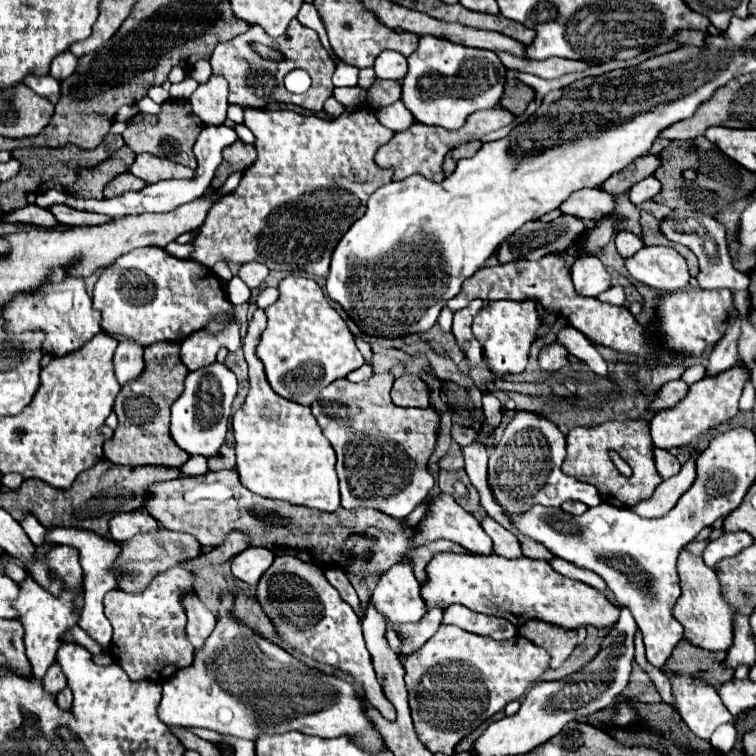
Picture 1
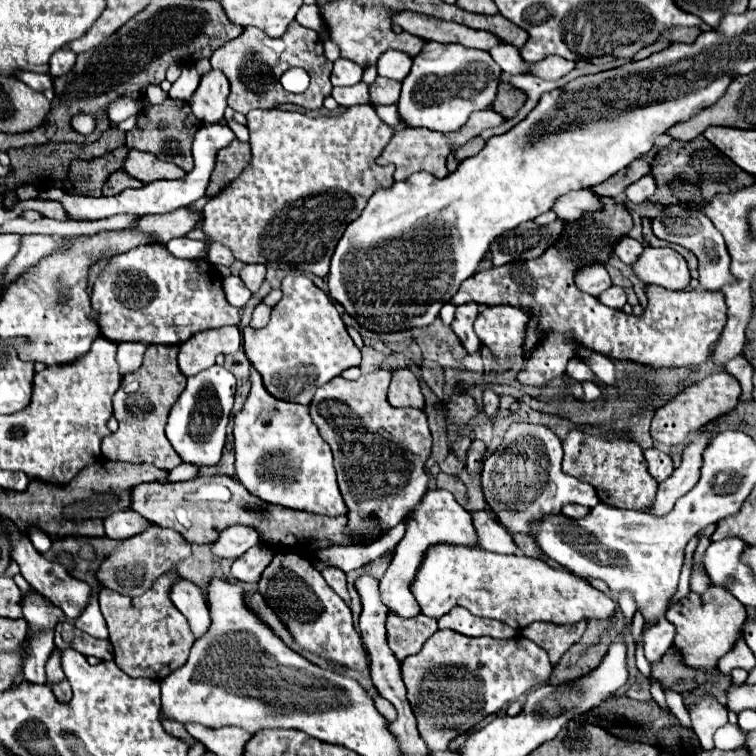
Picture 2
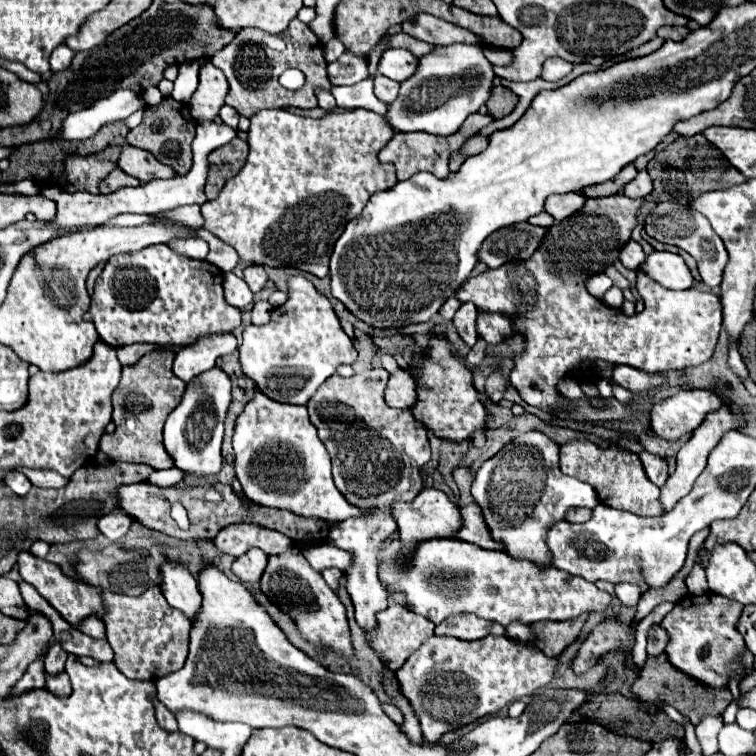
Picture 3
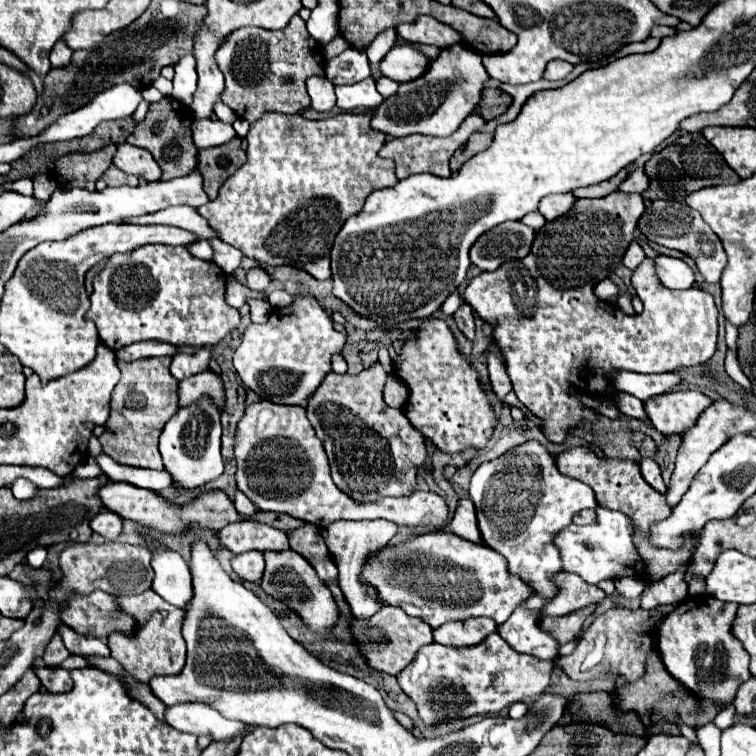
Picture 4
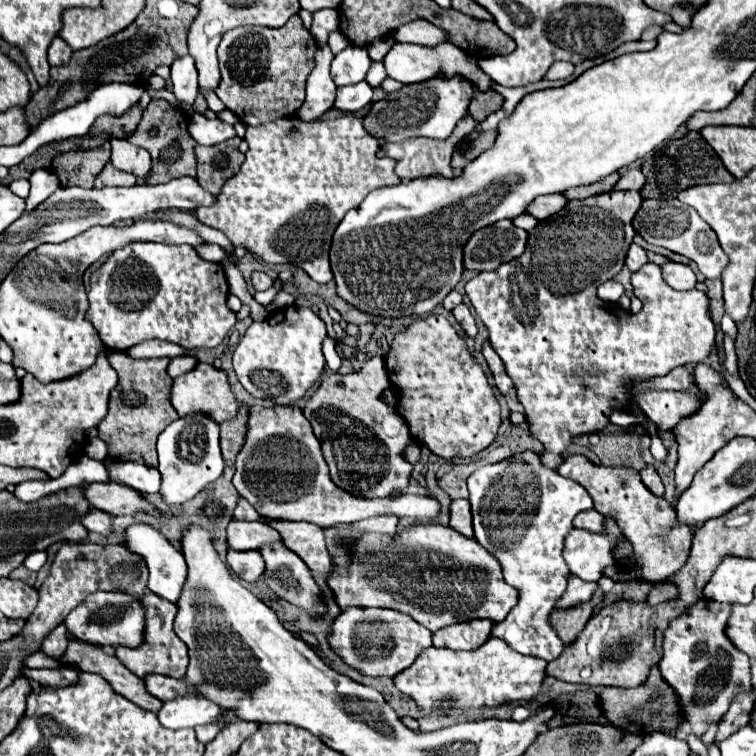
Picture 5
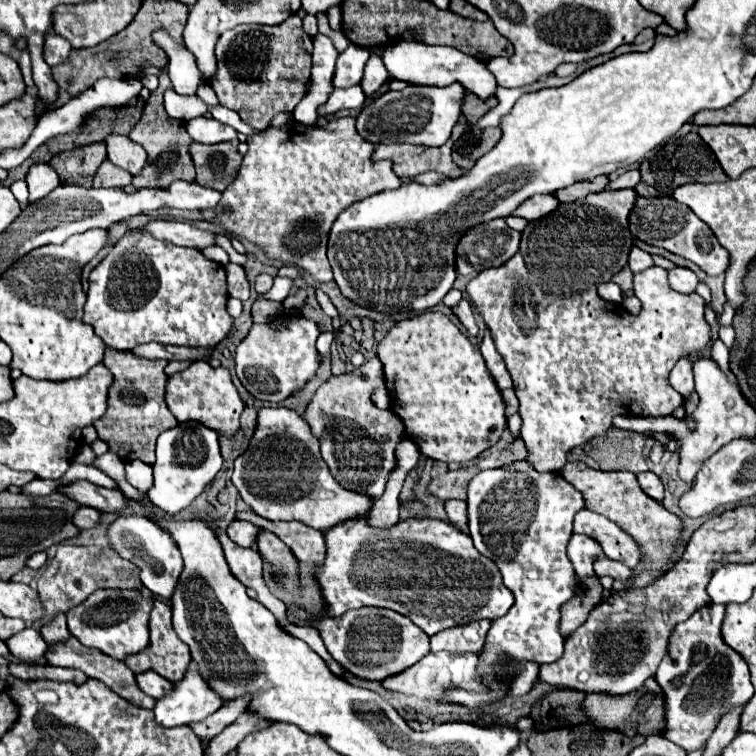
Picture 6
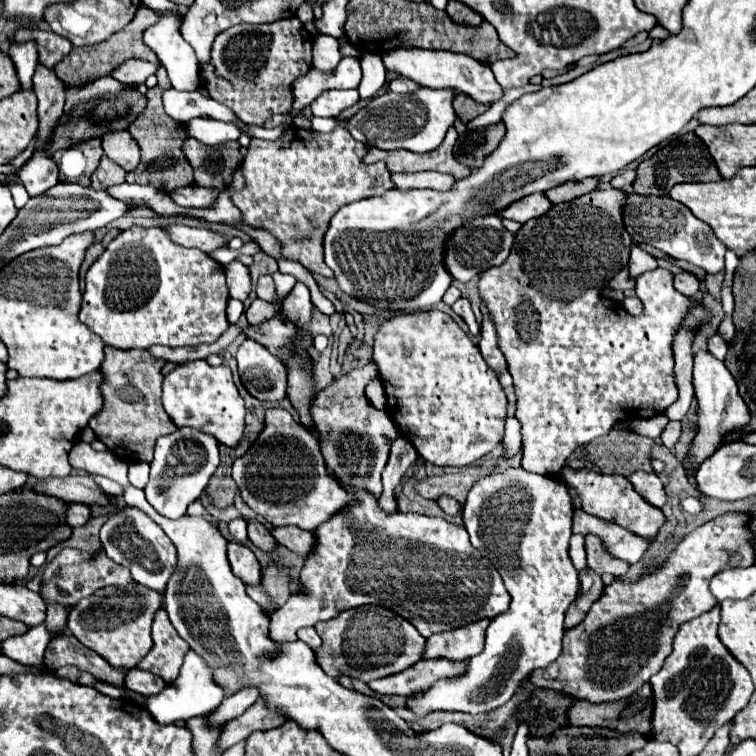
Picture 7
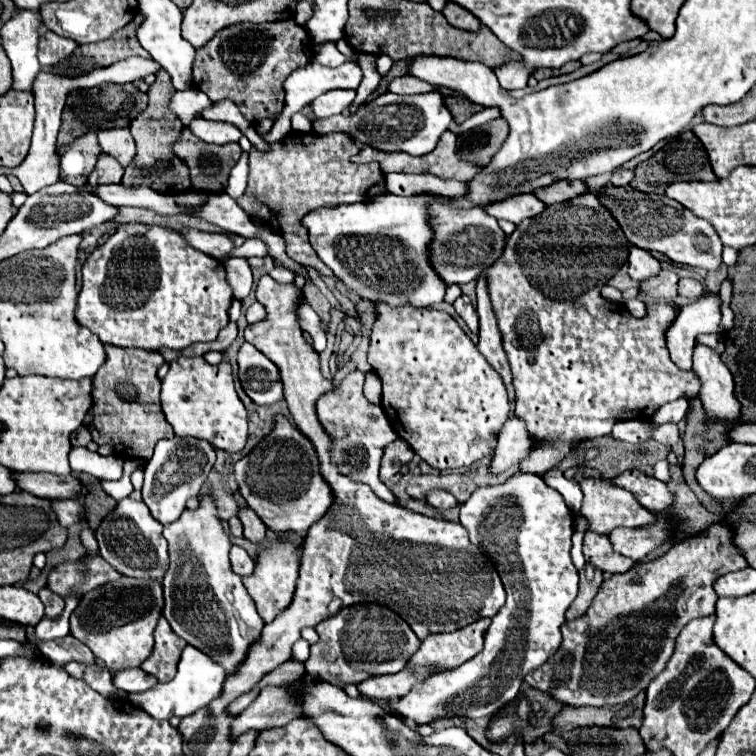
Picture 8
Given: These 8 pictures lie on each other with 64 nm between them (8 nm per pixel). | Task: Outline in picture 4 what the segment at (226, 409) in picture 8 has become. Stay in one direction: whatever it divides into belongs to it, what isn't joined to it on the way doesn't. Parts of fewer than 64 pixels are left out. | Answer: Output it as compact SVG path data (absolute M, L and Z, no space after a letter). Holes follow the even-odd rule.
M208 370L196 376L190 376L188 380L180 380L178 382L178 406L186 408L196 404L202 396L210 396L212 402L224 410L226 406L226 392L224 392L224 382L222 378Z

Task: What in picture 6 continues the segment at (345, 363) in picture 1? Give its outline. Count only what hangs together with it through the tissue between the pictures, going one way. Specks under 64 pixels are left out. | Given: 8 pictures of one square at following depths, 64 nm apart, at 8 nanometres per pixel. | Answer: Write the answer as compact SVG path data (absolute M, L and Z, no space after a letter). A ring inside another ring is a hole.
M288 316L288 318L280 318L282 330L272 330L270 324L254 324L248 332L248 336L238 344L236 348L236 374L240 378L240 382L244 384L244 388L258 400L266 400L266 402L282 402L284 398L288 398L290 394L294 394L296 390L300 390L306 380L312 376L312 364L316 362L316 370L320 366L318 362L318 350L316 350L316 338L320 334L316 322L304 318L304 316Z

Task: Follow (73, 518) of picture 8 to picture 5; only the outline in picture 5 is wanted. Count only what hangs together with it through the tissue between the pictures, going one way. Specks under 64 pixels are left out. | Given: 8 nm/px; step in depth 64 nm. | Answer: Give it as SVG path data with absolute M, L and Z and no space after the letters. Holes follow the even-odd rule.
M90 510L88 514L84 514L84 520L82 524L92 530L92 532L98 532L98 534L110 534L112 532L112 520L106 512L100 512L100 510Z

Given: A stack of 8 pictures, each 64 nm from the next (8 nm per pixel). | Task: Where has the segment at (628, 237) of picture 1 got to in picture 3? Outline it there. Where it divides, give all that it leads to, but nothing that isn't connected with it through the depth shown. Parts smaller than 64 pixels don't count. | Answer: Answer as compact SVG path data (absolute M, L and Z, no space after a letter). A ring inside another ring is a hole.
M630 240L630 242L622 248L622 252L620 252L620 262L622 262L626 268L632 268L632 270L636 270L644 260L646 260L646 254L642 252L642 246L640 246L638 242L634 242L634 240Z

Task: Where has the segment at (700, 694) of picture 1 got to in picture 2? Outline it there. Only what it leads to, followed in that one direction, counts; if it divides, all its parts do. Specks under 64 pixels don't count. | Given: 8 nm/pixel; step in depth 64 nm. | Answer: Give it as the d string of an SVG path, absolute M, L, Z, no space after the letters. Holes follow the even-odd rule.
M706 696L696 706L690 708L692 718L692 730L700 742L702 750L714 748L714 732L728 722L728 708L712 700L712 696Z

